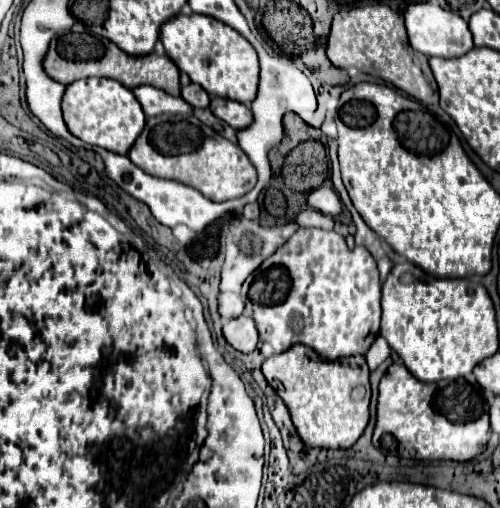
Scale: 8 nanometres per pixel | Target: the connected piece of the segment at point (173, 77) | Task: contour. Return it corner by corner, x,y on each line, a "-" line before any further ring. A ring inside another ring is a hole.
68,32
64,36
54,38
54,42
50,44
50,50
44,58
44,70
48,72
50,78
54,78
56,82
62,82
66,86
80,78
98,76
98,78
118,80
120,84
124,84
130,90
136,86
148,84
148,86
160,88
172,96
180,96
180,72
168,56
156,56
154,52
146,54
146,56
130,56
130,54
122,52
108,38
100,38
94,34

